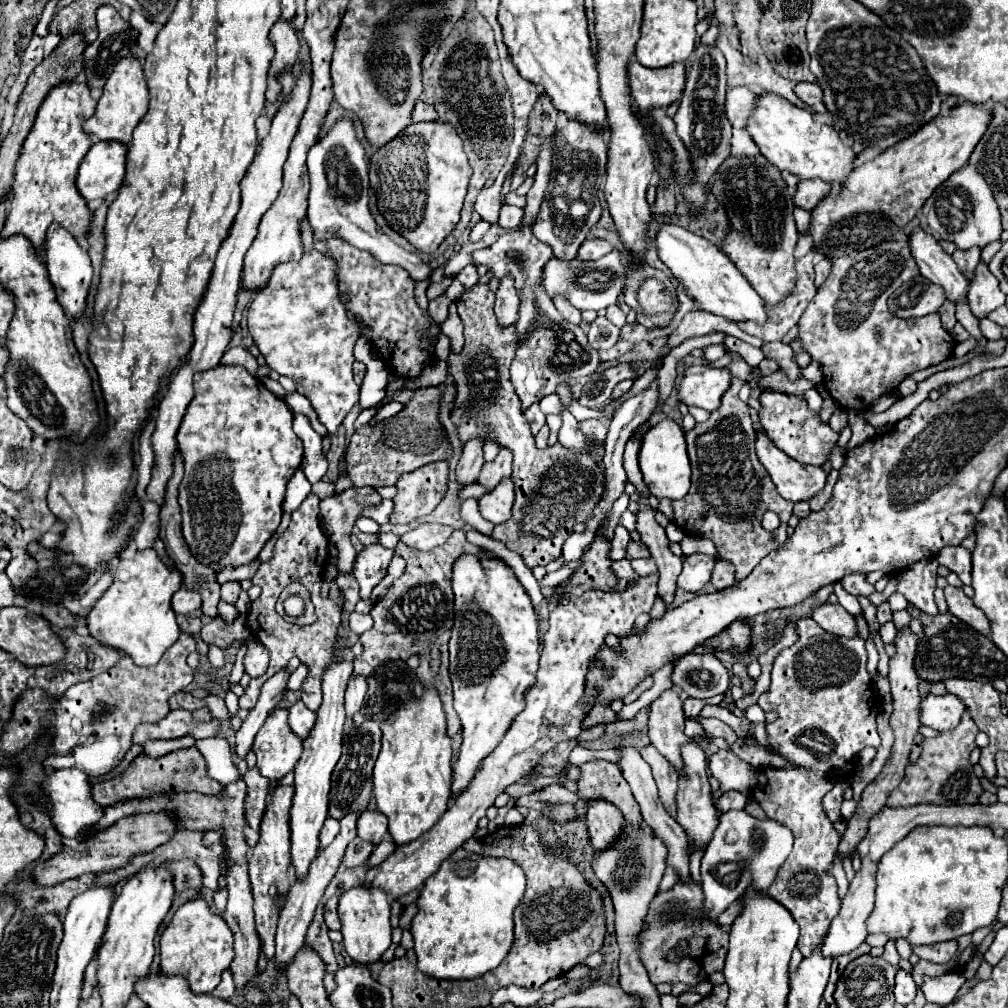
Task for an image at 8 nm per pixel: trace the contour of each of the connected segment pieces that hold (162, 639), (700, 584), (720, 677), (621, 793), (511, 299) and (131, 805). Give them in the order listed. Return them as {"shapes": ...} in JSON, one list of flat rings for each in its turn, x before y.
{"shapes":[[[154,548,138,550,132,560,120,560,120,564,114,566,112,586,86,616,90,634,98,642,130,654,134,664,158,664,162,654,180,636,180,626,172,612,170,598,182,588,182,578,182,572,178,568,168,568]],[[692,554,684,562,684,570,678,576,678,588,686,592,700,592,712,578,716,560,706,554]],[[696,652,674,662,672,682,692,698,710,698,730,688,726,666,714,654]],[[590,760,580,766,580,778,576,782,574,802,580,798,584,800,606,800,610,804,616,804,628,824,632,828,638,828,642,824,640,808,628,788,628,782,624,780,618,764,612,764,608,760]],[[504,276,496,290,496,318,500,326,510,326,518,320,518,294,512,284,512,276]],[[244,780,232,782,224,786,224,792,220,796,204,796,197,792,172,794,172,796,156,796,156,798,146,798,146,800,126,800,114,806,108,806,104,812,104,818,100,820,98,828,104,830,112,824,116,824,118,818,124,818,128,814,138,814,138,812,162,812,162,810,174,810,176,818,180,818,180,825,188,830,198,830,198,832,218,832,222,836,222,846,226,852,226,888,228,888,228,906,222,918,228,922,230,930,234,932,234,960,230,964,230,970,234,974,236,990,246,994,246,998,254,1004,264,1002,264,994,260,988,254,984,254,974,256,974,256,944,258,944,258,934,256,934,256,922,254,922,254,910,252,910,252,888,248,884,248,840,246,840,246,814,244,814,244,796,246,796,246,784]]]}

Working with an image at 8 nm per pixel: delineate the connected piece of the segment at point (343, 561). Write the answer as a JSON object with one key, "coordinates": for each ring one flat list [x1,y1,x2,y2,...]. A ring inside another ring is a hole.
{"coordinates":[[372,486,348,488,342,494,334,494,320,502,324,534,338,548,338,574,348,574,354,566,354,546,350,542,350,530,354,522,362,516,364,508,380,502,382,496]]}

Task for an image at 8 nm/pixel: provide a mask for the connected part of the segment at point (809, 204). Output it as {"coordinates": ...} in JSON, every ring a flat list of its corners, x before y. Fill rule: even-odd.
{"coordinates":[[802,180,802,182,798,182,798,190,794,194,794,204,804,210,814,210,816,204,820,204,820,200,830,194,830,190,832,190,832,186,822,180]]}

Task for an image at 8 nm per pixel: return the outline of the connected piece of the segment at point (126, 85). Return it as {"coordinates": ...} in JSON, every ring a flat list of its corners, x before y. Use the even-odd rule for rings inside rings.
{"coordinates":[[124,58,120,64,116,64,114,72,106,80,106,86,102,90,102,96,96,106,96,114,86,120,84,130,98,140,118,140,128,144,132,140,132,132,140,118,148,110,148,84,142,72,142,64,138,58]]}

